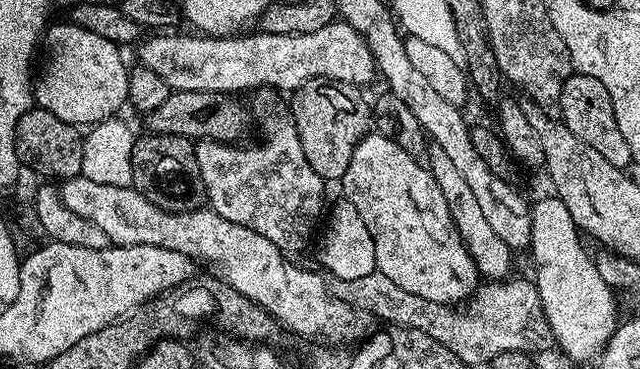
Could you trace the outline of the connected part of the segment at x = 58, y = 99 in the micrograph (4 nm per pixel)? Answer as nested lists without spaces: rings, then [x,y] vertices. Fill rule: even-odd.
[[[62,19],[58,25],[51,25],[43,33],[43,41],[45,37],[45,66],[42,67],[37,82],[34,85],[32,82],[32,100],[33,97],[37,100],[34,101],[36,108],[51,111],[51,115],[63,119],[63,123],[71,123],[78,127],[97,124],[100,126],[110,120],[116,114],[113,112],[121,104],[124,106],[129,99],[127,83],[129,82],[130,66],[125,65],[124,59],[121,58],[122,46],[111,43],[111,39],[103,39],[102,36],[95,35],[95,31],[87,31],[87,27],[79,27],[68,19]]]

